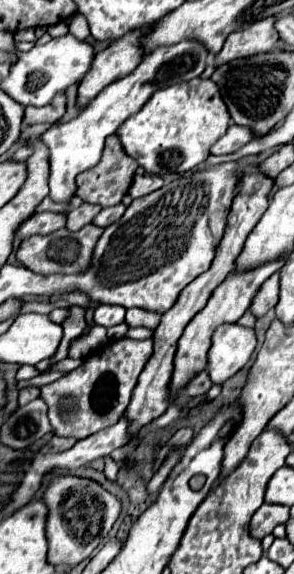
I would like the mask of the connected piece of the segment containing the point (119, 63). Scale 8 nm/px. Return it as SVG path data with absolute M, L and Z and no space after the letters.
M135 30L135 34L125 34L123 38L111 42L109 48L95 54L95 62L91 64L91 70L85 74L83 82L79 84L79 94L77 94L79 108L91 104L91 100L105 86L125 78L139 66L143 58L143 48L139 42L141 34L143 30Z

